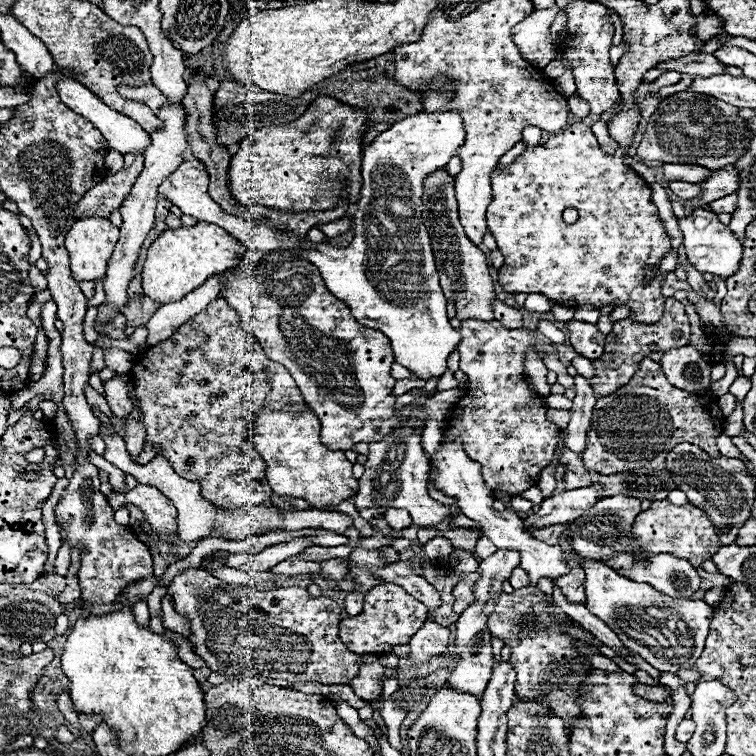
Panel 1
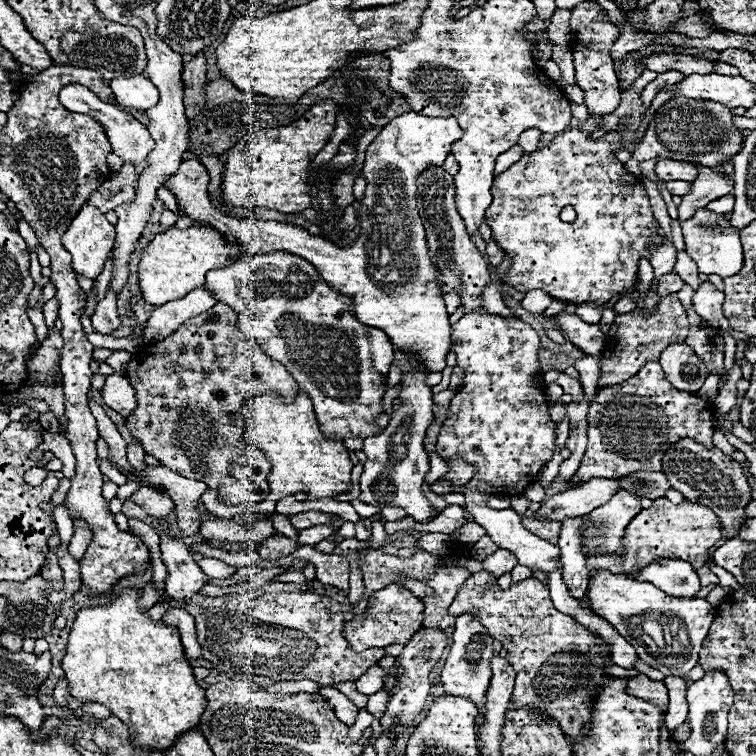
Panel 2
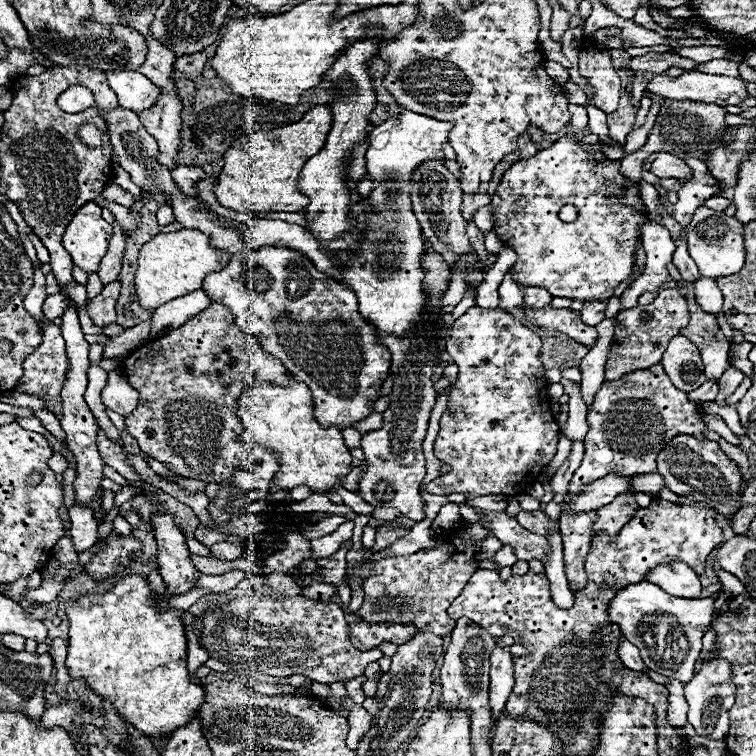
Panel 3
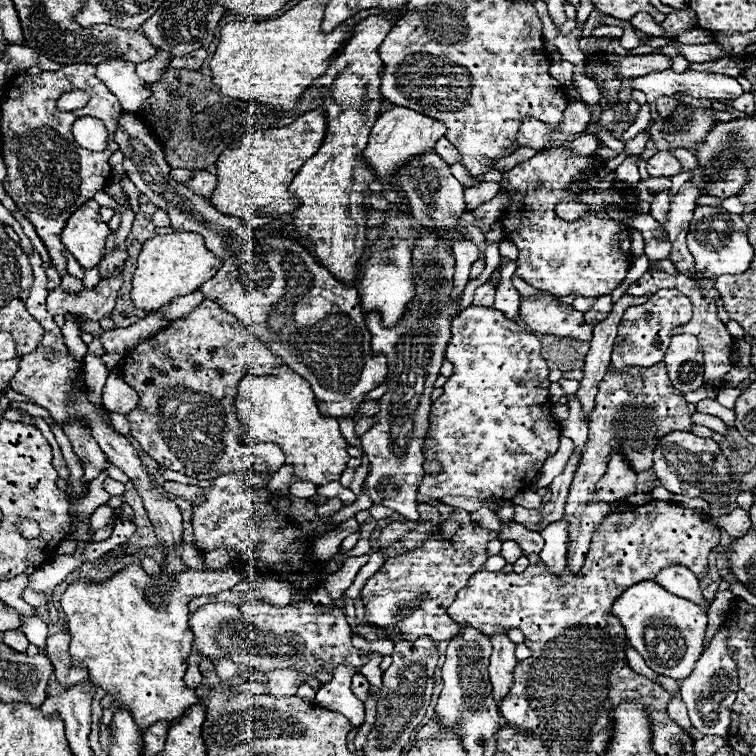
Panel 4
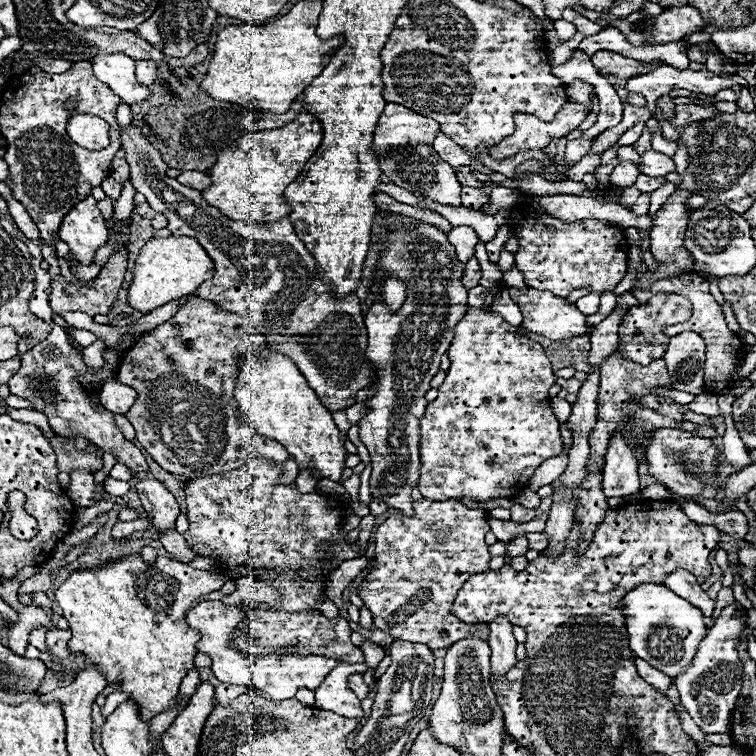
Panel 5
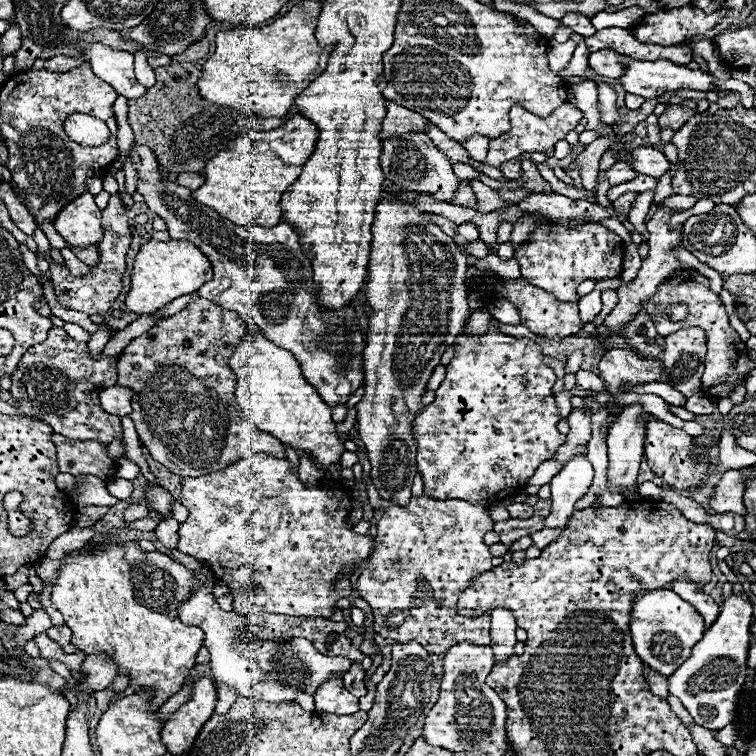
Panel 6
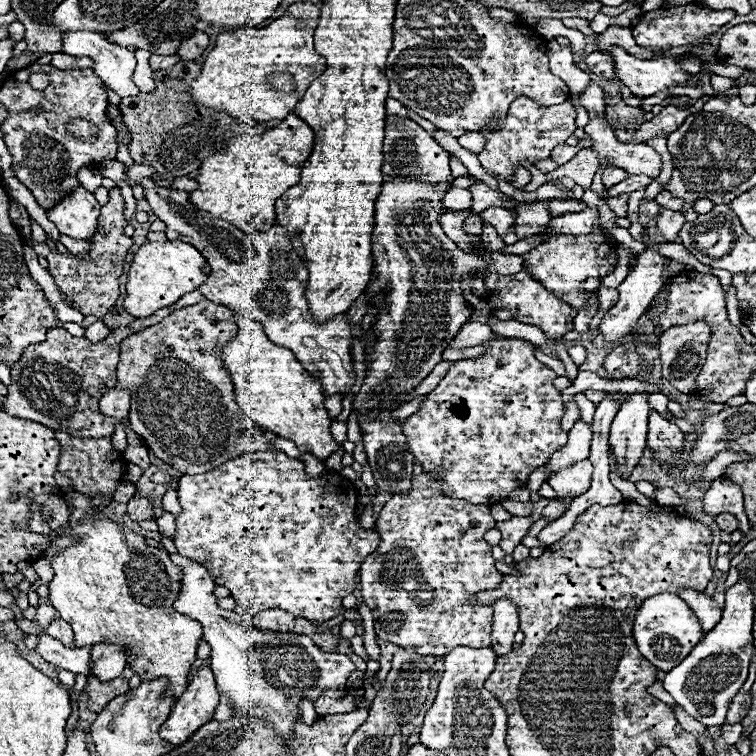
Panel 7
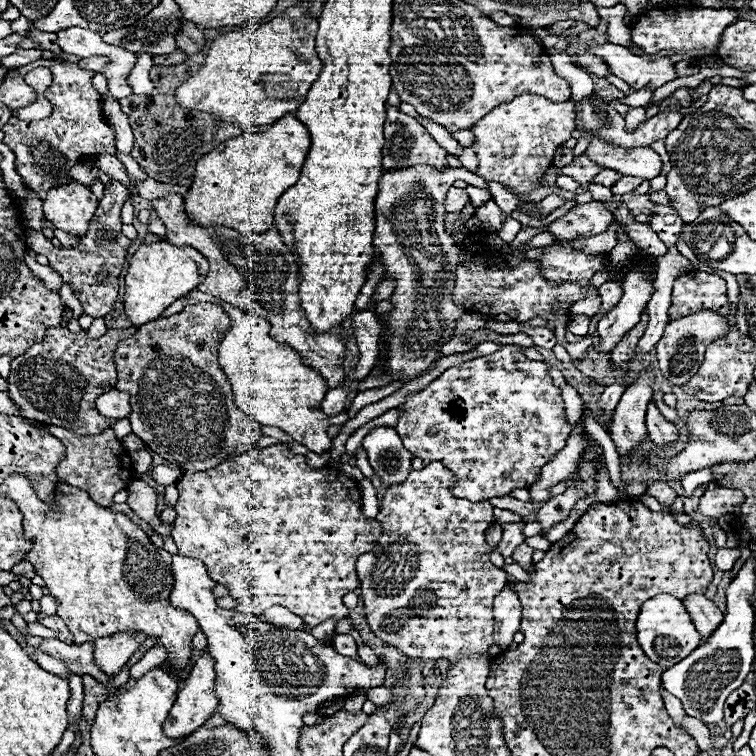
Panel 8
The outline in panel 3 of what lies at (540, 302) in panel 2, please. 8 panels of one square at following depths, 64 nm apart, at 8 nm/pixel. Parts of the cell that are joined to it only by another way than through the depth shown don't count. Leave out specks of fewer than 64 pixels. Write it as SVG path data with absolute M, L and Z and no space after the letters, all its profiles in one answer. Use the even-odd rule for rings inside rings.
M522 288L524 292L524 306L532 306L532 308L544 308L550 304L552 296L546 290L540 288Z

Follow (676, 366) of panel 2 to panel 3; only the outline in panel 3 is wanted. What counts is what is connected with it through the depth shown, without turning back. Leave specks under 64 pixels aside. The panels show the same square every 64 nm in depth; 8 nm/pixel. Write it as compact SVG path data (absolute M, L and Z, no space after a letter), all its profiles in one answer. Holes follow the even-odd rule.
M674 336L672 338L672 342L668 344L660 362L662 362L666 374L670 376L672 384L678 390L692 392L698 386L702 386L704 380L706 380L700 354L692 346L692 342L684 336ZM682 344L686 344L686 346L682 346Z

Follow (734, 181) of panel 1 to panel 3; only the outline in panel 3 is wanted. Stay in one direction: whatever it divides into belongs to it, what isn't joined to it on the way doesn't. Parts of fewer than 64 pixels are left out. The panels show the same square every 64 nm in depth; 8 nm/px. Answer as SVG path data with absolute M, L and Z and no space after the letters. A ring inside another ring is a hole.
M686 158L686 162L688 166L692 166L694 174L678 192L678 202L674 204L674 218L680 222L680 226L686 226L692 220L696 208L702 206L708 198L722 194L720 182L708 172L708 166L704 162L700 162L698 158Z

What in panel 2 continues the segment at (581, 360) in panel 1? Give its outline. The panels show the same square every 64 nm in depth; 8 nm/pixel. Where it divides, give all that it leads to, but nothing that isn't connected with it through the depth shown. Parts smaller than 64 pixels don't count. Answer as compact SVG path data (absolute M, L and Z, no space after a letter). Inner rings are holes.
M584 356L574 362L574 368L580 372L580 382L584 384L584 394L586 396L594 396L598 390L596 390L596 382L598 382L598 362L600 362L600 356Z

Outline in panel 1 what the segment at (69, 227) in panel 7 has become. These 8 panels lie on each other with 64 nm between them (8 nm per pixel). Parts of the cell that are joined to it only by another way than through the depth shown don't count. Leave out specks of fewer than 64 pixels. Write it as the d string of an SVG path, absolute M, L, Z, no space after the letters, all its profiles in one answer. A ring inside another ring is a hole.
M84 218L72 226L66 236L66 248L76 282L100 280L106 274L106 264L118 238L120 230L106 218Z

